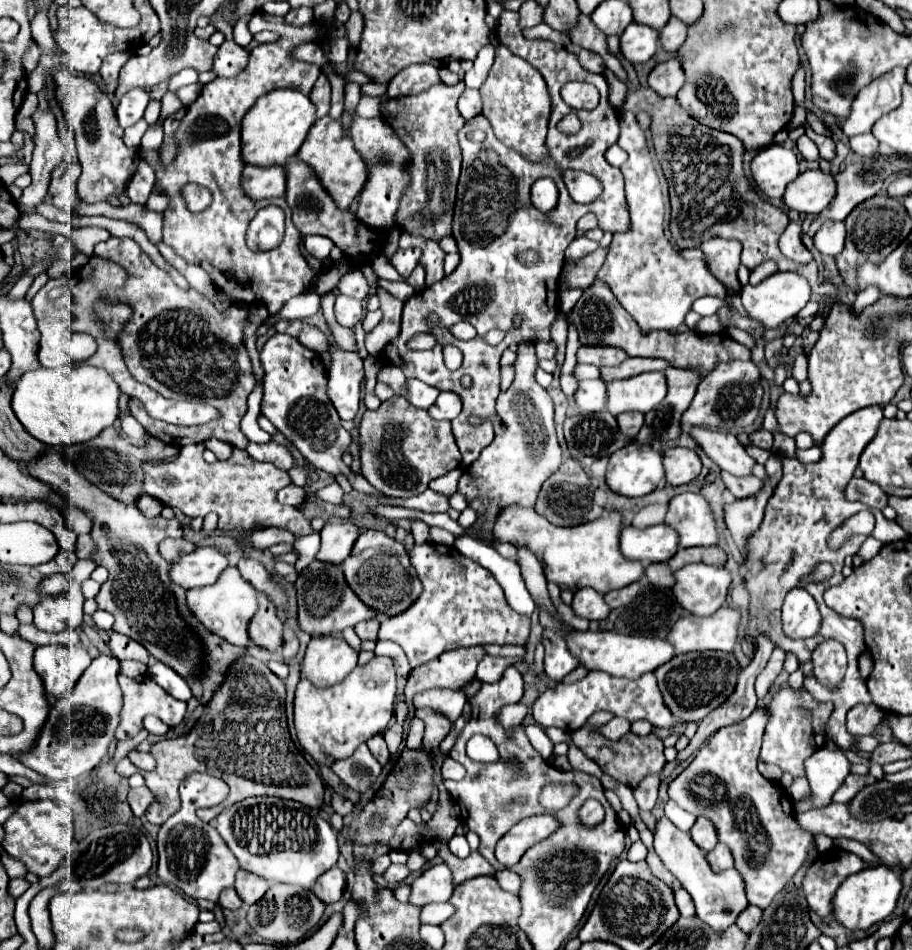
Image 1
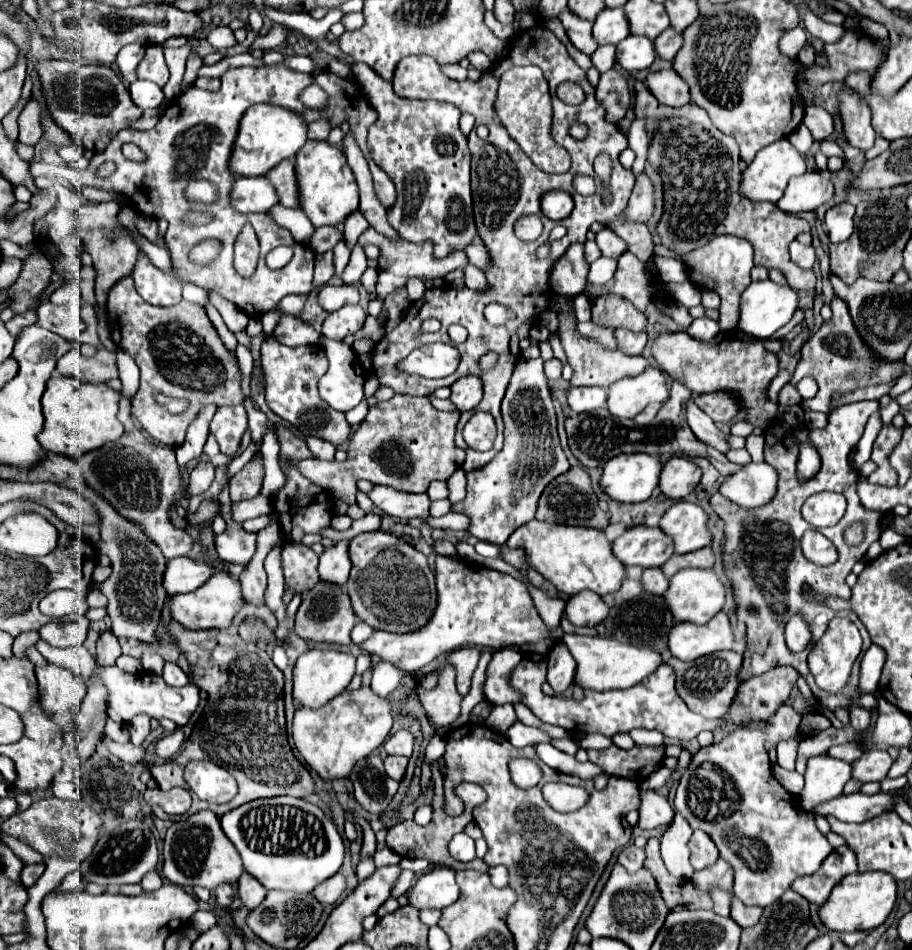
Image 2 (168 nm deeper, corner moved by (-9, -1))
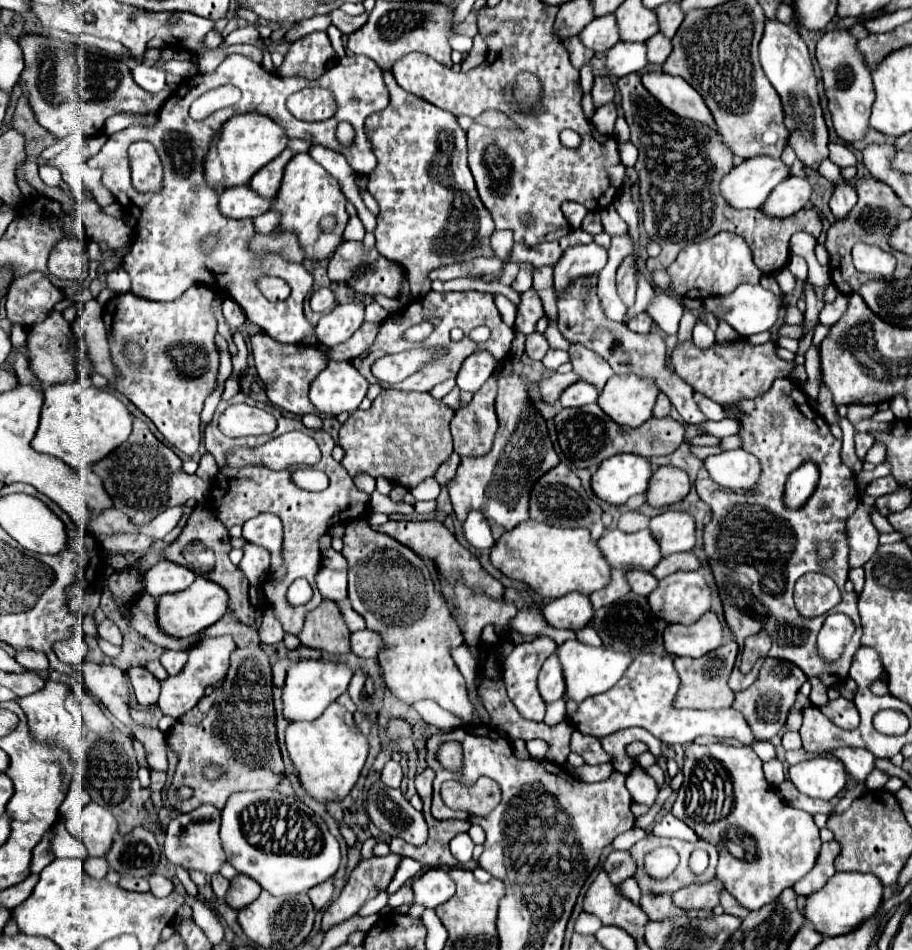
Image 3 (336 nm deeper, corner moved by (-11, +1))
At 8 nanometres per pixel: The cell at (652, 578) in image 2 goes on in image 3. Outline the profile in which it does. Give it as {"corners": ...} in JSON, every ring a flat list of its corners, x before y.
{"corners":[[630,570,626,574,626,580,630,584,630,590,640,596,648,596,658,584,658,580,650,572,644,572,644,570]]}

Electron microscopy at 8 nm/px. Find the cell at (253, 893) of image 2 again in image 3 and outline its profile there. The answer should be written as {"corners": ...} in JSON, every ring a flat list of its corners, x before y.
{"corners":[[238,874,230,880,230,888,228,888,224,900,230,908,240,910,240,908,252,904,252,900,258,898,260,892,262,892,262,888,258,882,254,882,252,878,248,878,244,874]]}

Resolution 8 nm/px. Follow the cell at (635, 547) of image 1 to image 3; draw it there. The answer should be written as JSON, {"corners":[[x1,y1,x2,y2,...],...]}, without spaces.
{"corners":[[608,530,596,544,612,568,652,570,662,558,650,530,638,530,634,534]]}

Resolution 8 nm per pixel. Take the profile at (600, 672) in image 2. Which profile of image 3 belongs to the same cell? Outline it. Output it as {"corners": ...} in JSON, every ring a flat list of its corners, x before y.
{"corners":[[568,640,560,646,556,646,556,656,558,656,562,672,564,672,566,696,576,702,582,702,588,696,596,696,596,694,610,690,616,684,616,680,620,680,624,670,628,668,628,662,632,662,632,658,628,658,626,654,620,654,616,650,608,650,608,648,584,646,578,640]]}

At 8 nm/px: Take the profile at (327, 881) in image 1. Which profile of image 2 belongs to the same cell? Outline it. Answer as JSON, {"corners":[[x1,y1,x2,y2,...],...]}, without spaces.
{"corners":[[338,872,330,880,326,880,326,884,318,884,314,896,320,904,336,904,344,890,346,890,346,878,342,872]]}

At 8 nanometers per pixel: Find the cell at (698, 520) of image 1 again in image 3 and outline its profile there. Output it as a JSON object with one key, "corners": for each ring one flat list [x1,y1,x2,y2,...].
{"corners":[[664,512,650,520,652,536,660,544,662,556,674,554,674,552,688,552,694,548,696,542,696,528,694,518,686,512]]}

